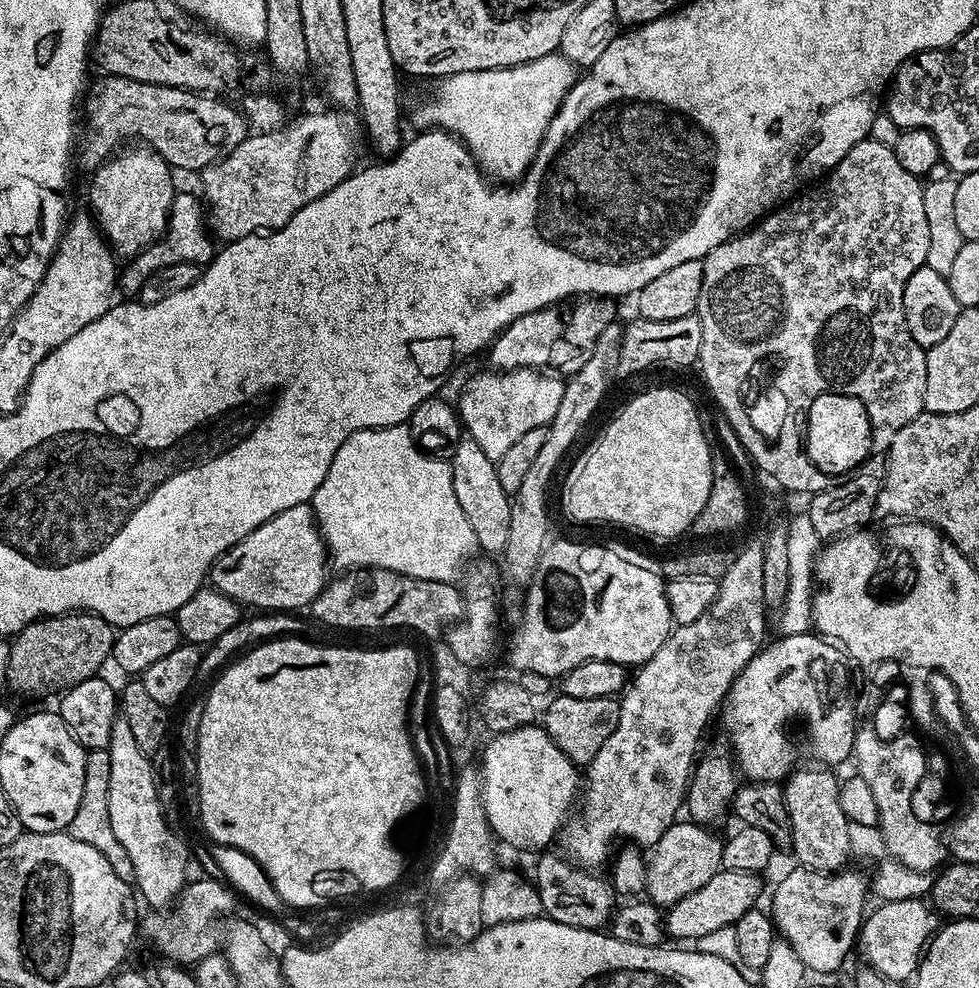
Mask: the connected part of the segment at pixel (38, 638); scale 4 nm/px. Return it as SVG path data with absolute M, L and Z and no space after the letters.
M63 612L61 616L43 616L41 620L30 622L30 626L26 626L21 632L16 633L10 640L10 666L6 666L6 678L8 679L7 691L17 692L20 696L44 696L47 692L63 693L69 688L73 688L78 682L82 682L86 678L97 675L101 671L100 667L105 663L109 663L112 655L112 647L116 641L117 629L113 628L110 622L106 622L98 614L93 612Z

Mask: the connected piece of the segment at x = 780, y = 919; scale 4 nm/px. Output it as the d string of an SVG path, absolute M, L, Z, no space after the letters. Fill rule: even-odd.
M803 866L793 867L793 872L788 872L780 880L780 885L776 888L776 893L772 896L772 908L770 915L778 929L779 935L785 940L789 940L798 950L798 958L802 958L805 969L812 972L832 972L836 968L836 956L828 952L828 944L836 940L836 936L859 935L859 930L863 924L863 917L866 910L864 902L866 894L869 895L870 884L860 872L848 872L841 870L835 875L826 872L813 872L811 868Z

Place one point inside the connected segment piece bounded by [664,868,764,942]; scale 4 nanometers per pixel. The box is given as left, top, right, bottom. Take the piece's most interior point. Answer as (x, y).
(726, 897)

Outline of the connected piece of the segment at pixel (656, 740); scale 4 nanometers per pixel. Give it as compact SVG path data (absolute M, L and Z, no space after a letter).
M760 542L748 544L740 553L736 552L726 574L718 580L716 597L706 614L689 624L673 627L666 642L662 642L658 654L635 669L628 687L619 697L618 726L614 726L610 738L602 742L602 750L598 750L598 754L594 754L592 761L587 764L578 811L559 833L560 844L565 848L563 851L581 869L600 870L604 863L605 867L613 855L612 843L615 840L631 842L644 850L651 849L662 838L662 834L666 833L667 828L677 822L676 811L679 808L681 811L685 803L688 781L692 779L692 769L698 759L696 747L700 744L700 735L703 734L708 719L715 712L717 715L738 674L766 644L766 609L762 594L763 557L764 546Z

